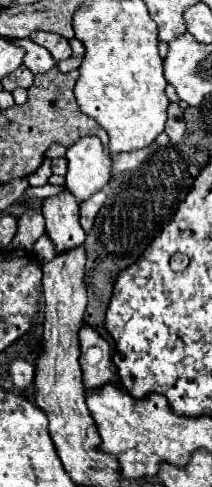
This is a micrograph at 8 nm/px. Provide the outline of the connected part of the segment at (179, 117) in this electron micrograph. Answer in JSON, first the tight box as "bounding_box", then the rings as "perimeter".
{"bounding_box":[165,104,185,144],"perimeter":[[[169,104],[169,116],[167,116],[167,124],[165,124],[165,134],[169,136],[169,140],[175,144],[183,138],[185,134],[185,122],[183,122],[183,110],[179,108],[179,104]]]}

